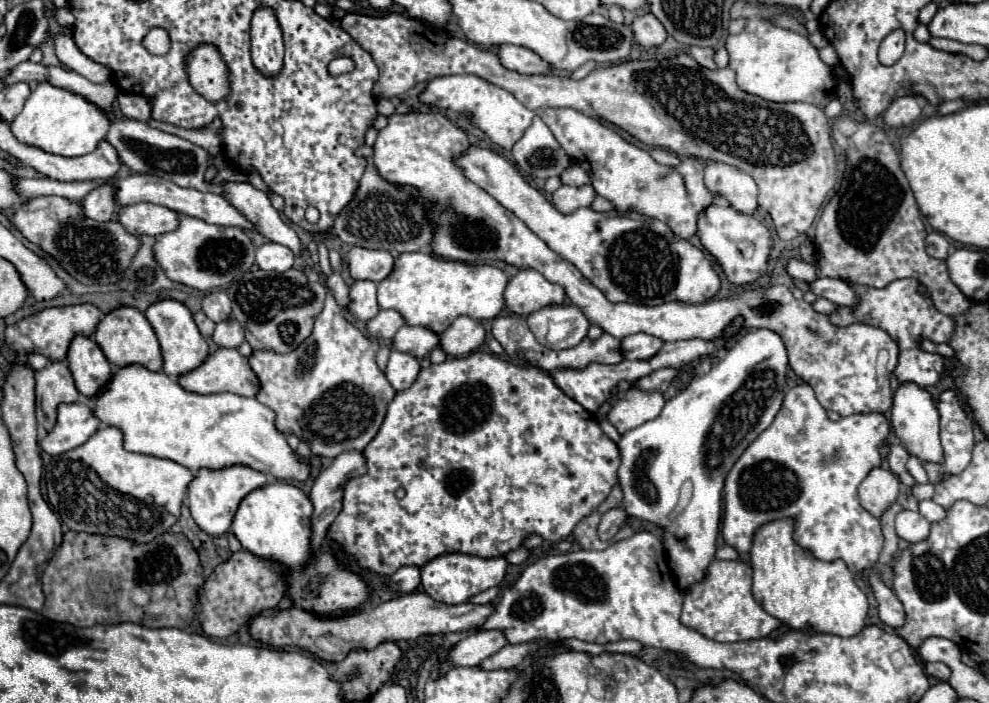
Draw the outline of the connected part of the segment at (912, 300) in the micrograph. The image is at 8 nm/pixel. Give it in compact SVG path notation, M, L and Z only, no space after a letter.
M897 279L883 289L865 287L859 283L849 283L853 291L857 291L857 307L837 307L829 319L837 327L847 327L849 323L865 323L873 327L881 327L887 331L899 345L899 363L893 371L899 383L917 383L919 387L933 387L941 375L945 373L945 359L939 353L927 353L921 349L921 341L929 339L933 343L949 343L953 335L955 321L933 307L933 301L927 295L919 293L917 279Z

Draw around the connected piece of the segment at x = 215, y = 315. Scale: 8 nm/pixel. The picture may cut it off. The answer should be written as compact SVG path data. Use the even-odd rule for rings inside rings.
M213 291L213 293L205 295L203 311L215 323L225 321L225 319L231 317L231 301L229 301L229 297L223 291Z

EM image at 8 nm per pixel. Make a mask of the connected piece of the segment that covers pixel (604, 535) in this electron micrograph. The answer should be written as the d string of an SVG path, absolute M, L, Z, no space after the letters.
M621 507L607 511L601 517L601 523L599 523L599 531L597 531L599 539L601 541L609 541L619 531L619 527L625 523L625 519L627 519L627 515L625 515L625 511Z

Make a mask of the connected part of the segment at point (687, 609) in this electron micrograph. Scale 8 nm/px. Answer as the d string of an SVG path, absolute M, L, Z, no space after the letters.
M715 559L709 565L707 577L701 583L695 583L683 601L681 623L697 629L713 641L747 641L767 637L781 621L769 615L751 593L751 567L743 561L721 561Z

